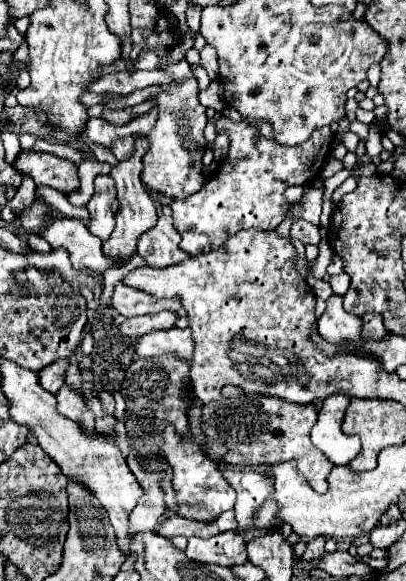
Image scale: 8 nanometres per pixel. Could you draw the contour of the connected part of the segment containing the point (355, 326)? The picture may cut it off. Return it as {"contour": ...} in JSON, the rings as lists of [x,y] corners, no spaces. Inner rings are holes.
{"contour":[[[332,294],[326,300],[326,312],[318,320],[320,336],[332,344],[354,342],[356,346],[360,346],[360,340],[362,340],[360,328],[362,328],[362,318],[346,312],[342,306],[342,296]]]}

